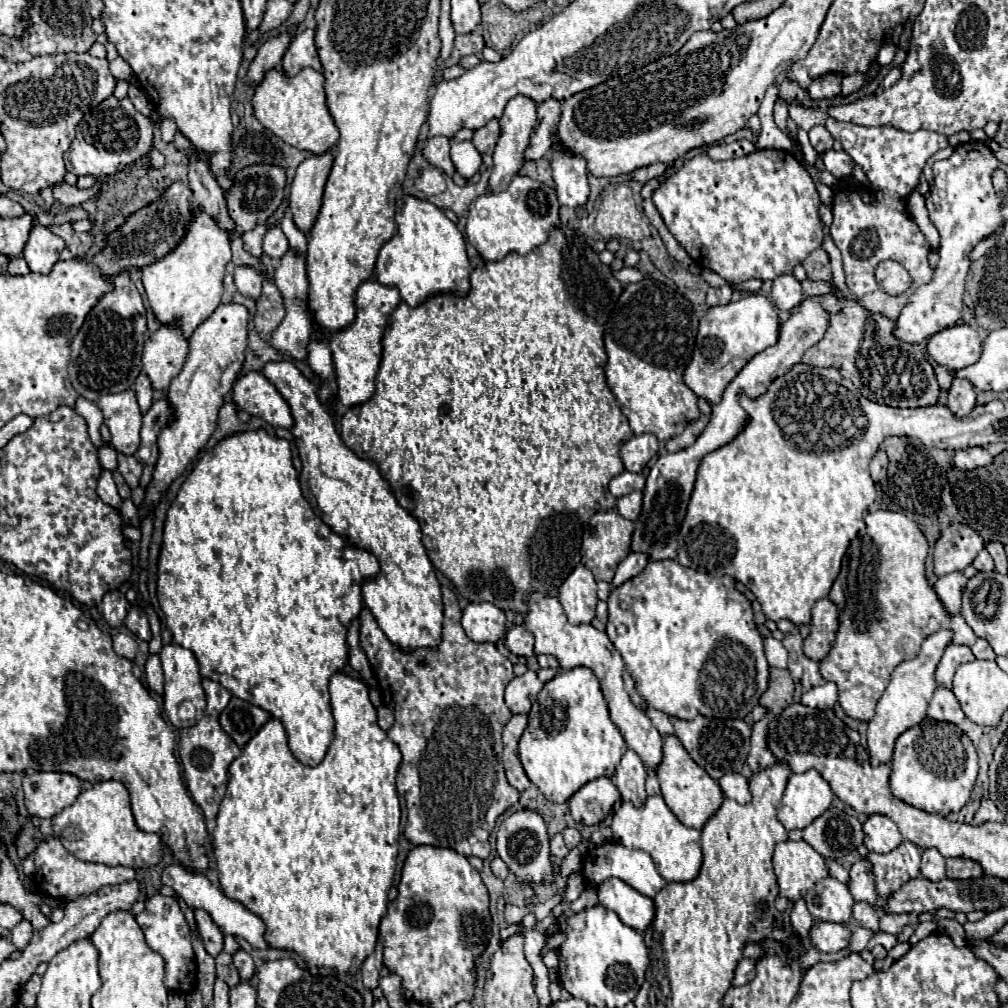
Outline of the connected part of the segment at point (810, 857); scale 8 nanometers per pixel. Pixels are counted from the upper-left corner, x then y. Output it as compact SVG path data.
M786 840L776 844L772 862L780 896L790 902L802 898L808 888L828 876L824 858L804 840Z

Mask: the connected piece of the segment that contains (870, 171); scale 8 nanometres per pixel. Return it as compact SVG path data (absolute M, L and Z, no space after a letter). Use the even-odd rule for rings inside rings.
M834 118L826 120L826 128L836 140L842 142L844 152L852 156L852 160L864 170L864 174L870 180L868 186L868 192L872 196L870 204L862 200L862 194L858 190L852 188L834 190L832 200L834 222L830 226L830 234L844 258L846 286L860 298L860 306L864 306L866 310L878 312L888 318L896 318L900 316L900 308L908 304L908 296L916 288L920 288L920 284L928 284L930 280L928 254L932 246L928 244L916 222L910 218L906 200L918 186L926 160L938 150L948 148L948 138L928 130L918 130L910 134L892 126L866 128L848 122L838 122ZM882 260L896 260L902 266L906 266L912 278L912 286L904 294L888 296L878 288L874 270Z

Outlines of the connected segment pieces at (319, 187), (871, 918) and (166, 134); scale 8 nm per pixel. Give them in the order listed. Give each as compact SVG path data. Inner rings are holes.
M332 152L304 160L290 188L290 212L300 232L308 234L320 212L324 186L332 168Z
M862 900L862 902L856 902L856 904L854 904L854 918L856 918L862 926L878 932L880 912L876 912L876 906L864 904L864 900Z
M164 118L164 122L161 124L162 140L166 143L174 140L174 134L176 134L176 122L172 118Z

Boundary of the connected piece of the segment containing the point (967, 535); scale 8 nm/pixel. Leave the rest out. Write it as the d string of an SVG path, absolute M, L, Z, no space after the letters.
M950 526L934 550L934 572L938 576L964 570L984 548L984 540L968 526Z

